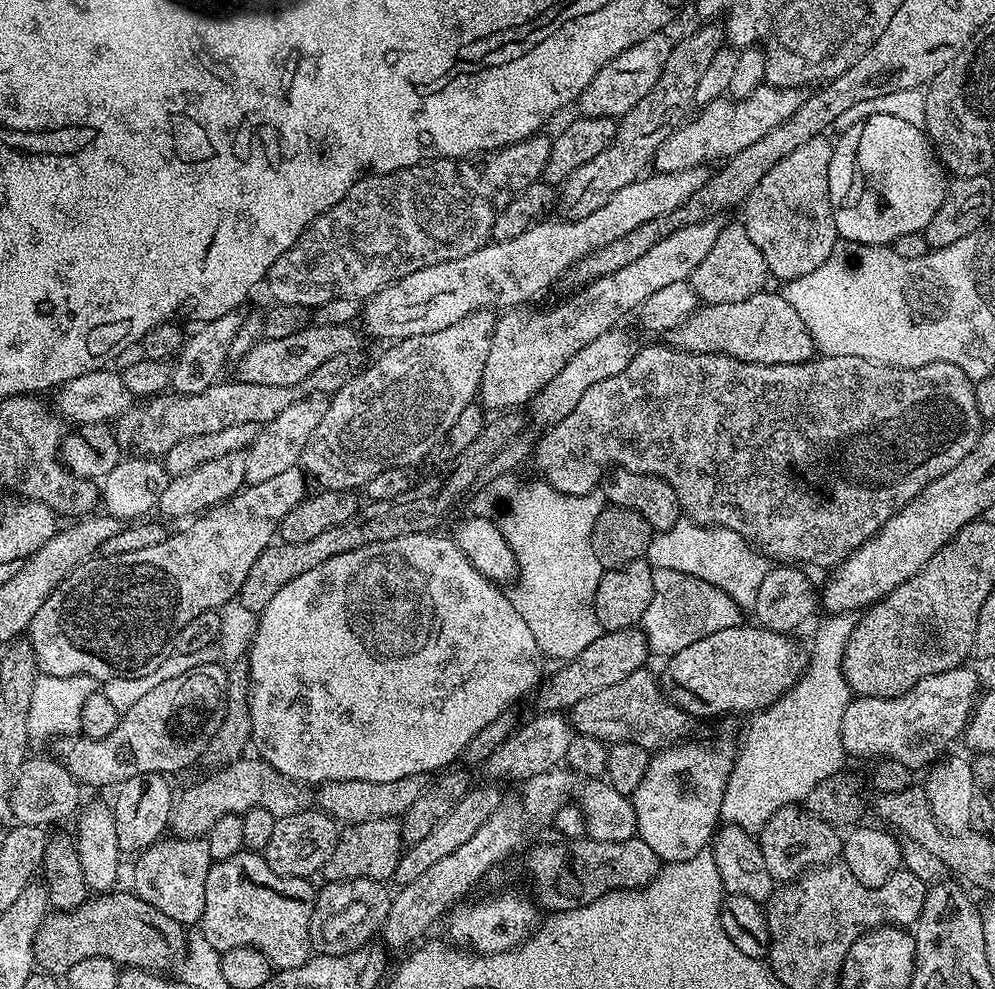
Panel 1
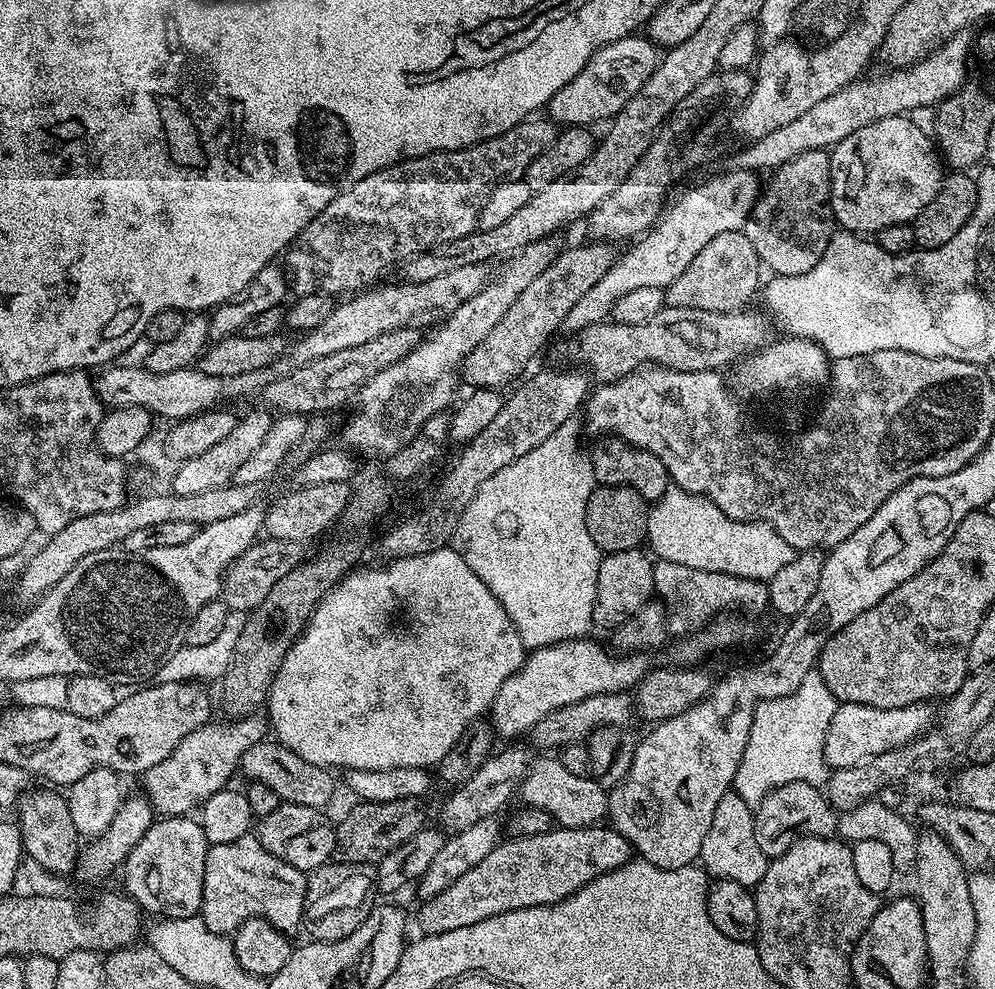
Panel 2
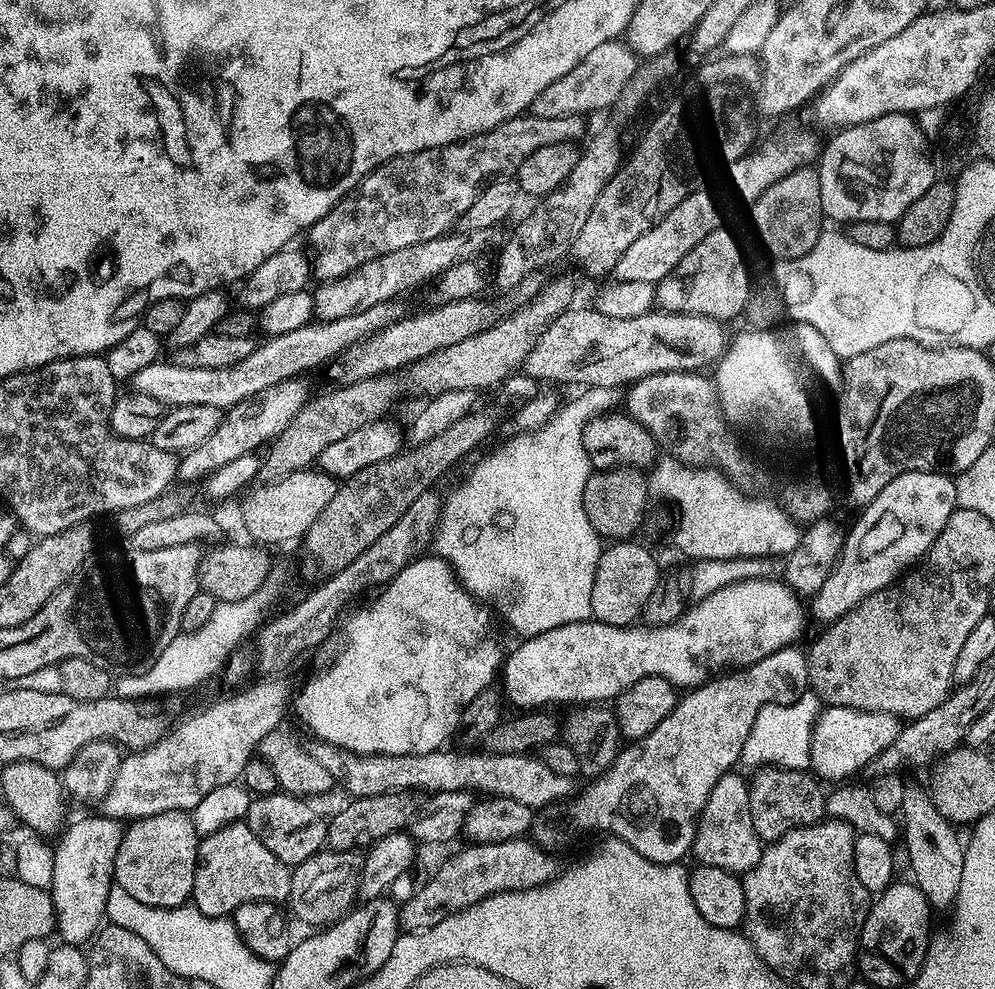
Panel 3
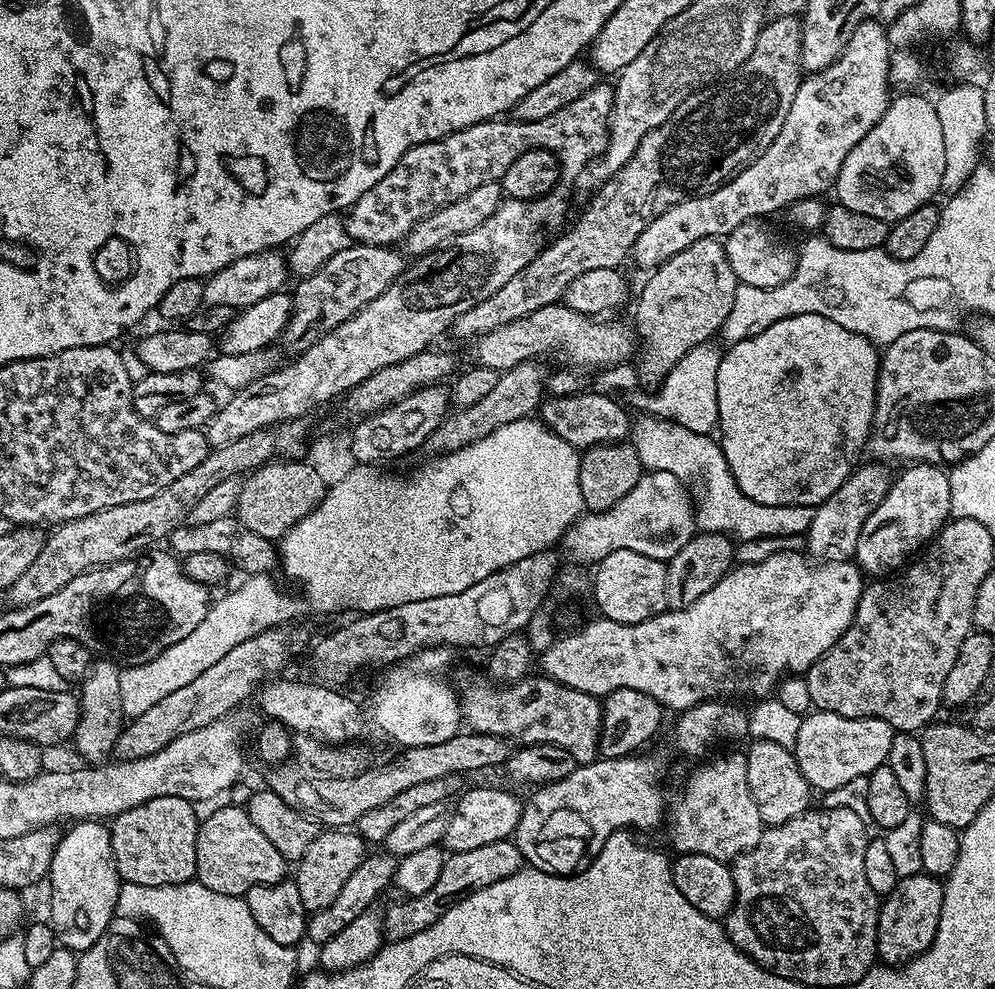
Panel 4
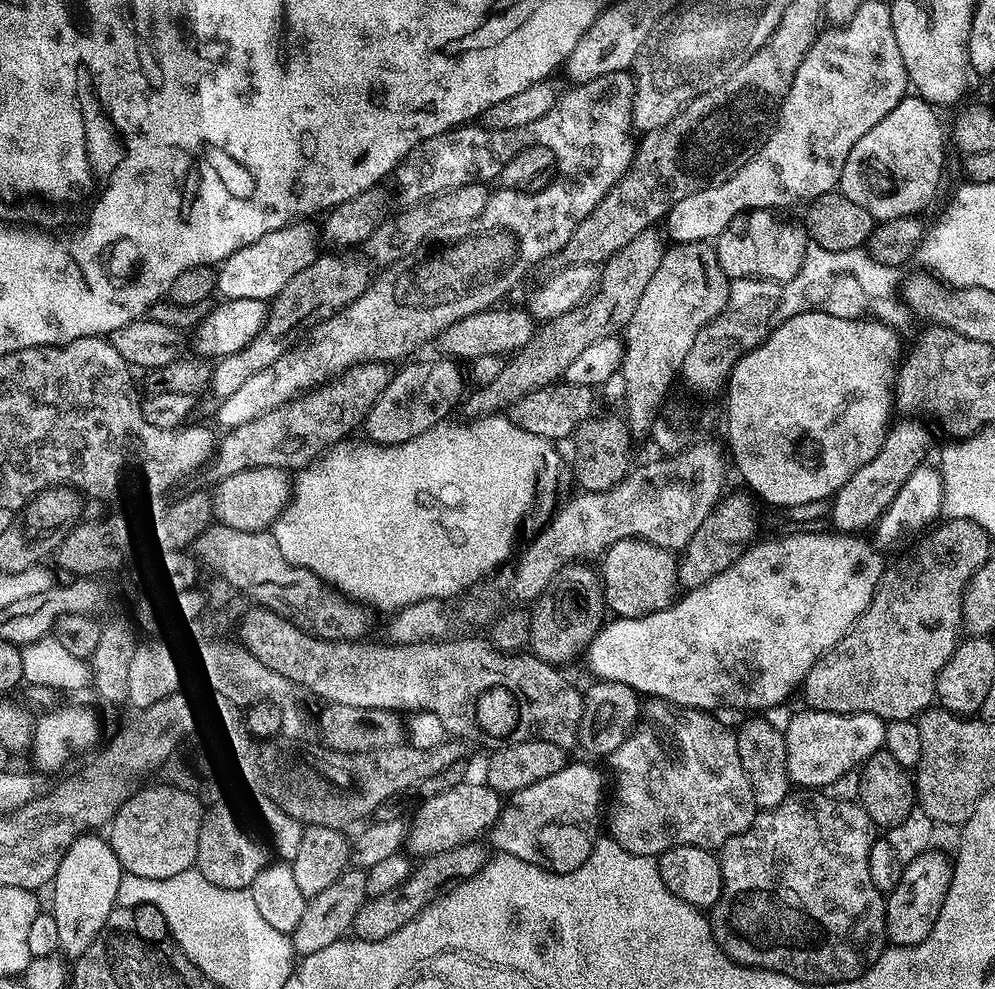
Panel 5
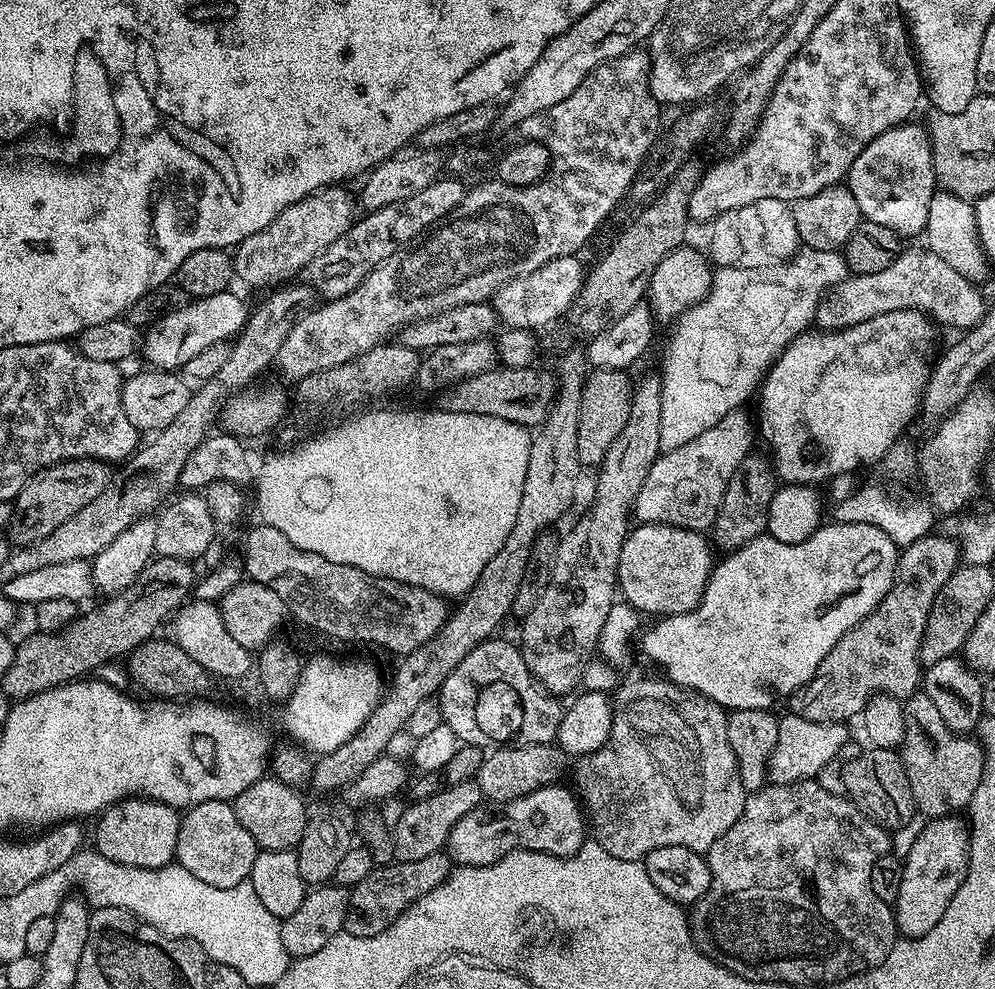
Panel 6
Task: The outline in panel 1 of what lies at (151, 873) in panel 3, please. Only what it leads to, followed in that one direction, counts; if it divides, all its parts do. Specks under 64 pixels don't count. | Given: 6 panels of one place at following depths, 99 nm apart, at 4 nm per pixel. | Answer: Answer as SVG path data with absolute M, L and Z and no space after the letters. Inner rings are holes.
M161 838L135 857L136 869L132 872L132 884L137 896L141 896L154 910L162 910L174 922L185 926L200 924L206 910L206 874L210 874L213 858L204 838Z

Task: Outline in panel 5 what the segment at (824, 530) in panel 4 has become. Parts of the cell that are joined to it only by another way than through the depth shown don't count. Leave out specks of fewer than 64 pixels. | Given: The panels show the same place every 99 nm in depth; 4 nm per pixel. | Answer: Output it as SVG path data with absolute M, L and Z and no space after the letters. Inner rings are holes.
M900 418L891 425L882 442L882 450L862 466L862 470L855 472L832 498L831 523L839 531L845 534L860 534L865 530L871 529L879 521L880 516L894 502L898 490L914 474L914 470L920 467L929 459L928 451L932 448L932 432L923 424L925 421L920 418ZM921 420L921 421L920 421ZM897 423L897 424L896 424Z

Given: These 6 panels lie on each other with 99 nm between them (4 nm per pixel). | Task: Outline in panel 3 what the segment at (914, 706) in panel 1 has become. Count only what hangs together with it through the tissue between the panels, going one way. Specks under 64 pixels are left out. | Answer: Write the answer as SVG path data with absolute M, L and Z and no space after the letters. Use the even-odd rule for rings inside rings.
M825 707L820 715L816 718L816 725L812 727L812 741L810 742L810 765L811 771L815 773L821 781L836 780L832 782L844 782L855 772L864 772L868 763L878 754L882 754L882 750L886 750L894 742L894 738L898 738L901 721L897 717L890 714L882 714L881 712L859 712L853 708L833 708Z

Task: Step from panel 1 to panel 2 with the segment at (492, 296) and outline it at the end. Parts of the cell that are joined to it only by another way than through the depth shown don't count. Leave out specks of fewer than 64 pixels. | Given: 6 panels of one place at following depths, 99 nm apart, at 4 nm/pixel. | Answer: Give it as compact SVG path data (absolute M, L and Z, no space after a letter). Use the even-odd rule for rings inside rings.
M964 34L951 36L917 64L911 64L908 68L884 70L881 76L869 75L846 85L830 98L822 98L822 102L806 110L802 118L794 118L794 122L773 130L766 134L766 138L751 141L744 146L748 148L734 153L722 165L723 171L735 172L741 168L758 174L762 168L775 170L791 159L798 158L803 152L835 148L838 142L842 142L842 138L854 134L854 130L862 130L862 126L870 126L870 122L910 114L918 106L939 106L947 96L964 85L970 68L970 40L966 37ZM471 264L470 266L458 266L458 270L450 270L438 278L430 278L430 282L418 282L417 284L399 282L400 284L388 284L385 288L376 288L380 286L369 287L372 288L369 292L364 292L361 296L346 301L345 304L337 303L333 307L330 318L326 318L326 322L322 322L322 326L303 333L297 339L300 341L293 348L291 345L291 363L297 365L314 362L326 354L338 354L338 350L350 350L350 346L362 346L362 342L370 342L373 338L378 338L378 334L386 334L392 330L402 330L403 328L431 329L447 320L450 314L454 314L454 310L458 310L458 306L462 306L462 302L474 298L484 288L486 283L484 272L486 272L485 265Z

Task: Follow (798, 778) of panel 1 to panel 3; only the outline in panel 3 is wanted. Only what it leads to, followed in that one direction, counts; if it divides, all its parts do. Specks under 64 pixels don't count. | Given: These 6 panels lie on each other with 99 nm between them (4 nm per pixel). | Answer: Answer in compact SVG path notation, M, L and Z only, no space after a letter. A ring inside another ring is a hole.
M815 694L803 696L790 706L762 706L762 710L758 710L758 718L754 718L754 726L749 736L746 737L746 746L742 746L740 764L752 768L751 770L759 770L765 766L807 769L812 763L812 727L816 725L816 718L821 711L822 701Z

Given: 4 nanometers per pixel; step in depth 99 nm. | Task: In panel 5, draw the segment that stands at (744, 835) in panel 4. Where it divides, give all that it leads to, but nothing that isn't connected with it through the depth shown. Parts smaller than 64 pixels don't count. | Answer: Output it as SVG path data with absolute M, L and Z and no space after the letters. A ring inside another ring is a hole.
M645 699L640 709L640 718L626 738L626 742L622 742L622 746L618 746L618 750L614 750L606 757L606 764L612 767L612 780L616 783L616 805L609 812L607 809L606 832L612 841L626 849L630 855L658 858L674 846L698 846L699 848L718 850L734 834L742 834L754 822L758 811L756 799L750 778L742 766L742 758L738 758L738 742L735 731L731 727L728 729L716 716L719 715L703 708L681 708L679 704L672 704L669 700Z

